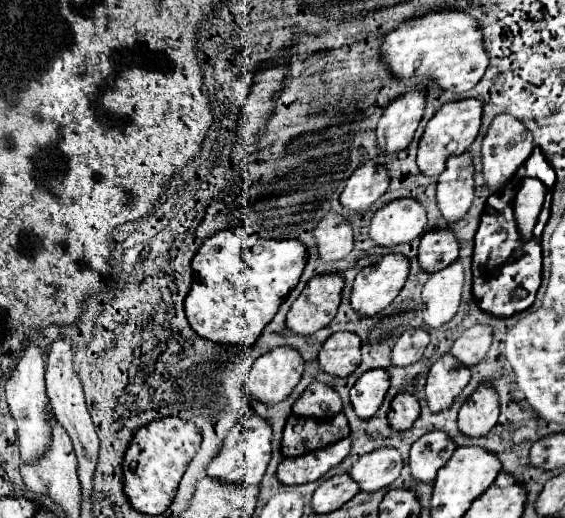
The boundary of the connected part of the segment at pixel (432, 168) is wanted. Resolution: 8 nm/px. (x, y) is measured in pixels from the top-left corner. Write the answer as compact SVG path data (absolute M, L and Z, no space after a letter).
M465 98L465 100L453 100L445 102L441 110L427 122L423 138L419 142L417 152L417 166L421 168L423 176L439 176L445 170L445 160L453 154L463 154L475 140L483 116L483 104L477 98Z

